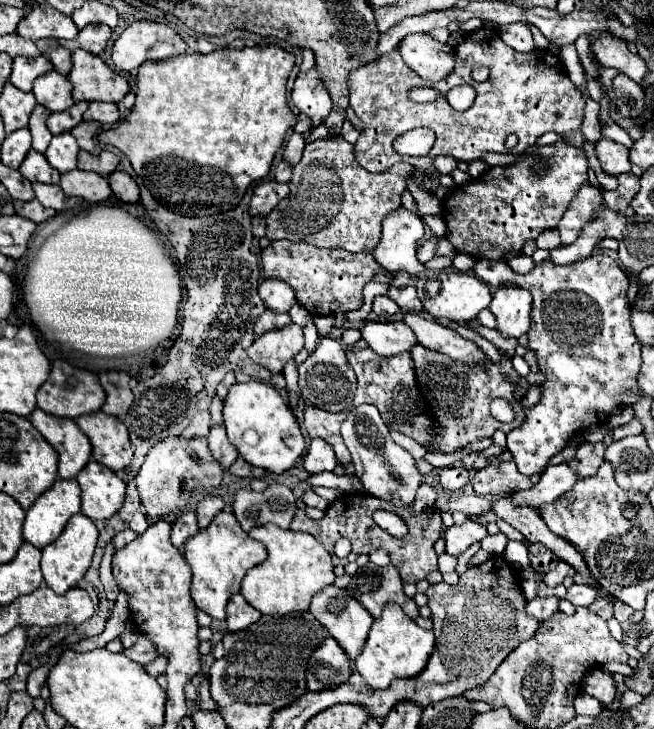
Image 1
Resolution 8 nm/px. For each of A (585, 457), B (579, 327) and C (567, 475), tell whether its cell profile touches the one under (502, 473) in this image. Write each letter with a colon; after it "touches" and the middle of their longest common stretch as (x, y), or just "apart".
A: apart
B: touches (520, 471)
C: touches (522, 489)

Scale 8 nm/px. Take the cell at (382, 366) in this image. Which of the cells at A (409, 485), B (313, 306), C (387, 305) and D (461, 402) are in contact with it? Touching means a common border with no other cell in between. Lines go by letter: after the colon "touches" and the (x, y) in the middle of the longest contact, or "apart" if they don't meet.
A: touches (376, 409)
B: apart
C: apart
D: touches (415, 377)

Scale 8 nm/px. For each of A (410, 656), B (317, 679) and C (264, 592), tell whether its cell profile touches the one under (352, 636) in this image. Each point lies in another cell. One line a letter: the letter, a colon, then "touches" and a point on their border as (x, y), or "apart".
A: touches (364, 640)
B: touches (342, 648)
C: touches (318, 593)

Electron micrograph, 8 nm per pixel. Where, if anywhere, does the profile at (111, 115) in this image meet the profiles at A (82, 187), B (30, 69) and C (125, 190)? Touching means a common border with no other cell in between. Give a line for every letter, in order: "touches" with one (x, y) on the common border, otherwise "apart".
A: apart
B: apart
C: apart

